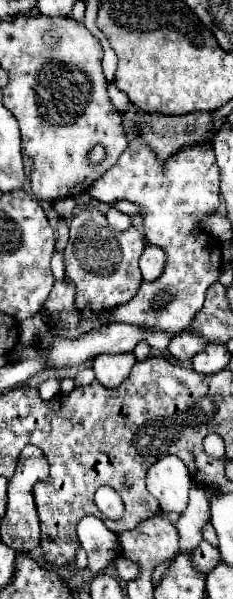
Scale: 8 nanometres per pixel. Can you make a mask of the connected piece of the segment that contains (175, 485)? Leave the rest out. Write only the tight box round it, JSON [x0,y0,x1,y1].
[147,456,191,514]

